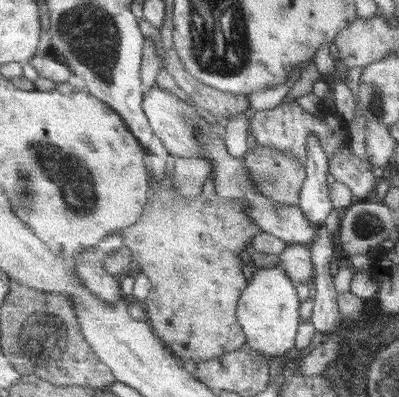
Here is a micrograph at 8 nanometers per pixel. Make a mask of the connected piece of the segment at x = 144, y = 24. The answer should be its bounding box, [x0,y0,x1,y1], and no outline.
[140,18,252,123]

